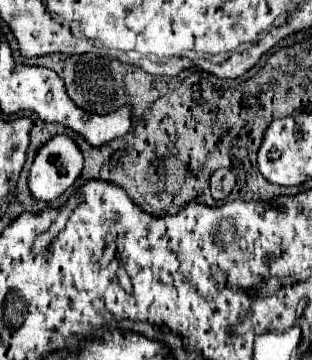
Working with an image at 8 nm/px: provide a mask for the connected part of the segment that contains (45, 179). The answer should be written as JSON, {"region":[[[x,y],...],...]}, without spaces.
{"region":[[[54,136],[36,154],[28,176],[28,190],[40,202],[64,194],[82,172],[82,154],[68,136]]]}

